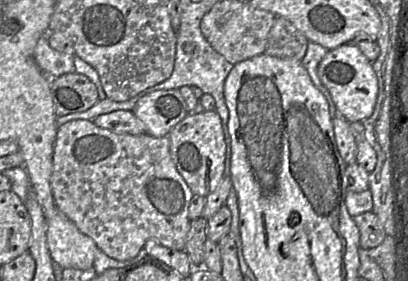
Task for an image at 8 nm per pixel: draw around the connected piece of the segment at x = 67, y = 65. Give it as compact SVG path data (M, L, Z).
M47 32L39 39L34 50L34 59L38 67L50 78L74 73L74 58L75 55L61 53L51 48L47 40Z

